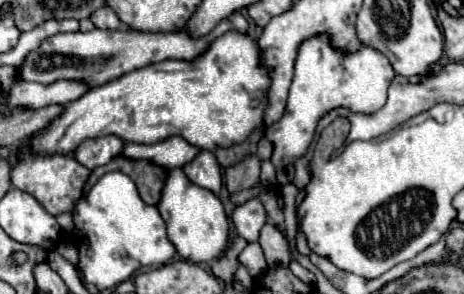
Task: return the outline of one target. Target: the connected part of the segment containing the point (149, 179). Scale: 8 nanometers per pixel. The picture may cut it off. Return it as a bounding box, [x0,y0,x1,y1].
[84,156,168,204]

